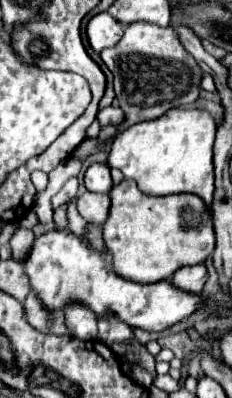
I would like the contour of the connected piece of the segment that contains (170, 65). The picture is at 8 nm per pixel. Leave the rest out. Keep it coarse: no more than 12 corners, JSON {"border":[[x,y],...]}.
{"border":[[134,22],[100,58],[126,122],[200,94],[204,70],[172,26]]}

